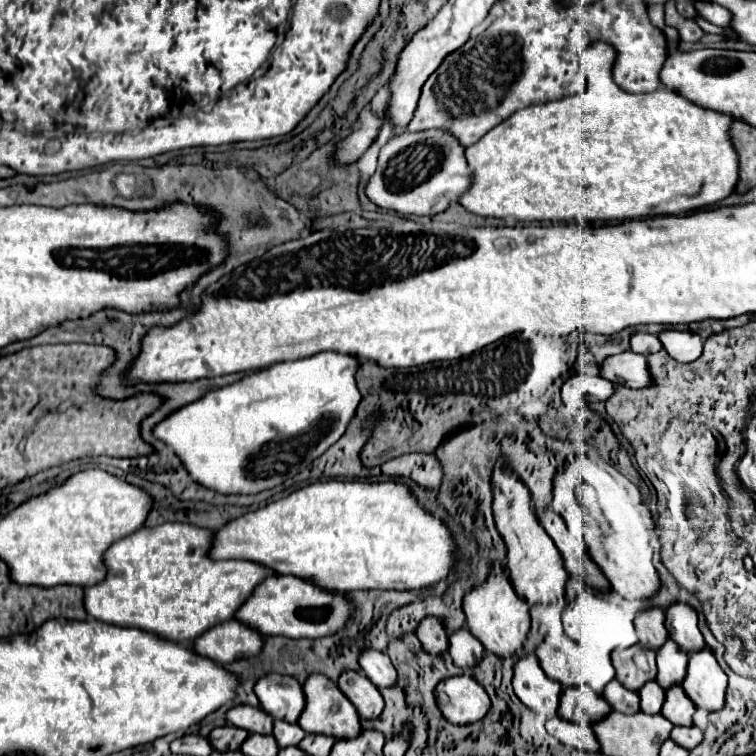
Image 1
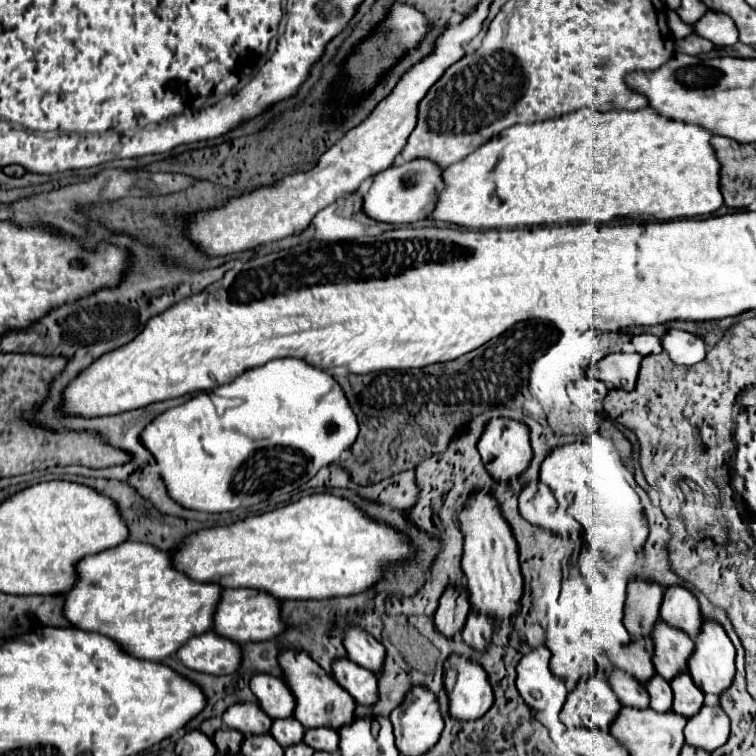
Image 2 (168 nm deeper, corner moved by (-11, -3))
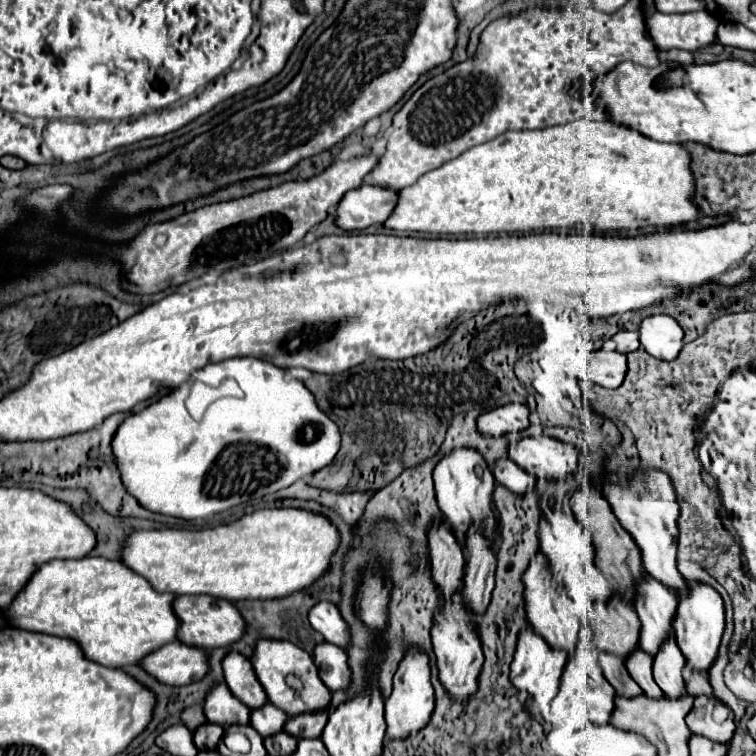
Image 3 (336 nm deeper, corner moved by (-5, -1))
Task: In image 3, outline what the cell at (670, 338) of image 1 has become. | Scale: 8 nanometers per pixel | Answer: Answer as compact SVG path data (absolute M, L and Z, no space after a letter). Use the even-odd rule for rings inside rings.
M657 314L641 322L639 340L651 356L659 360L675 360L683 346L683 330L673 318Z

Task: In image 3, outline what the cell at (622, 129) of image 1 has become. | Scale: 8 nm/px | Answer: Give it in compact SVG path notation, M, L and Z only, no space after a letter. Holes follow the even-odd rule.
M587 118L573 120L563 126L549 126L541 130L511 130L505 132L491 142L479 144L475 148L469 148L455 160L449 160L441 168L435 168L421 176L415 184L409 188L401 188L397 192L397 204L393 208L393 214L383 222L385 228L399 230L399 232L423 232L423 234L531 234L531 232L549 232L557 228L583 228L585 232L595 232L595 234L607 234L607 232L617 232L617 230L633 230L633 228L645 228L645 226L655 226L655 228L677 228L687 224L699 214L699 208L691 202L693 196L693 174L689 170L689 154L681 144L665 144L665 142L655 142L645 138L643 134L625 128L621 124L613 124L609 120L603 122L593 122Z

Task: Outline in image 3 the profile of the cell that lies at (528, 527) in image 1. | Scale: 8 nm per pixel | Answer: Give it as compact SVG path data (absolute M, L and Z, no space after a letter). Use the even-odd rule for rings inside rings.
M509 402L505 406L485 412L477 420L479 432L489 436L501 436L507 432L519 432L529 426L529 408L525 404Z

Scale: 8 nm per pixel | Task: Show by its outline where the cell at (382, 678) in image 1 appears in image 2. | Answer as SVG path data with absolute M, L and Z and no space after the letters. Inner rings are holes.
M349 628L345 632L345 648L349 660L353 660L355 664L371 670L373 674L379 674L379 670L383 670L383 658L385 658L383 644L377 642L365 630Z

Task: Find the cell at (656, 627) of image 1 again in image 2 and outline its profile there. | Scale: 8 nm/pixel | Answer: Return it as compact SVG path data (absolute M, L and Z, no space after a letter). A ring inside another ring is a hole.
M631 582L625 602L625 628L633 638L651 638L659 608L663 602L663 588L649 582Z

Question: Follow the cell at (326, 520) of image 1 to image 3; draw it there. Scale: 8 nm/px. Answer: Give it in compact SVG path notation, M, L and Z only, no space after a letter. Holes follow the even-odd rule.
M295 508L255 510L233 524L202 530L135 530L121 546L121 562L145 576L151 588L169 594L207 594L223 600L283 598L325 574L339 534L321 514Z

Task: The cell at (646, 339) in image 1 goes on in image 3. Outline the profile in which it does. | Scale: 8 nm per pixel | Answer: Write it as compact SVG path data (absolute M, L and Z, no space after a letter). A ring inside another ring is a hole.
M617 332L613 336L613 340L617 342L617 352L623 352L623 354L629 354L639 348L639 334L637 332Z

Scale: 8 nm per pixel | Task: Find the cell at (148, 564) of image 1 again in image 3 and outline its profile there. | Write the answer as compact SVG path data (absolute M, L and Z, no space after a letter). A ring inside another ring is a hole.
M51 560L33 572L5 614L13 628L73 640L85 658L101 666L123 668L177 638L179 620L173 614L173 600L175 594L155 592L121 560Z

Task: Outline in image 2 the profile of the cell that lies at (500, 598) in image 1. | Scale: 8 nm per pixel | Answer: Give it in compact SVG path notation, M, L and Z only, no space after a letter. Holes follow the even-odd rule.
M489 494L469 496L457 522L465 536L461 568L467 576L471 608L479 610L479 614L487 614L495 620L495 624L505 622L511 618L511 614L517 614L521 610L519 602L523 596L523 574L519 568L517 542L511 536L509 524L503 520L495 498Z

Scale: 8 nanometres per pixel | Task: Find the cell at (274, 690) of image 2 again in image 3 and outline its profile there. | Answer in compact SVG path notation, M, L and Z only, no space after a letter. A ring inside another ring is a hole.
M231 650L221 664L223 664L225 684L229 686L233 696L237 696L249 708L259 708L267 702L267 694L261 688L249 658Z

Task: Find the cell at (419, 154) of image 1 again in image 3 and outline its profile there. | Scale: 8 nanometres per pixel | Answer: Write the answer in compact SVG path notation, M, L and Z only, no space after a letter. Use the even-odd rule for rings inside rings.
M363 184L349 190L335 212L335 226L341 230L363 230L371 224L381 224L393 212L397 192Z

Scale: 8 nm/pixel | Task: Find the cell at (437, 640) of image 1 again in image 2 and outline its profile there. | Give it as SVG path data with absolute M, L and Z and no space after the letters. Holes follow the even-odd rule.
M449 588L439 600L439 608L433 616L433 622L443 636L453 638L457 632L463 630L467 614L469 614L469 600L465 590Z

